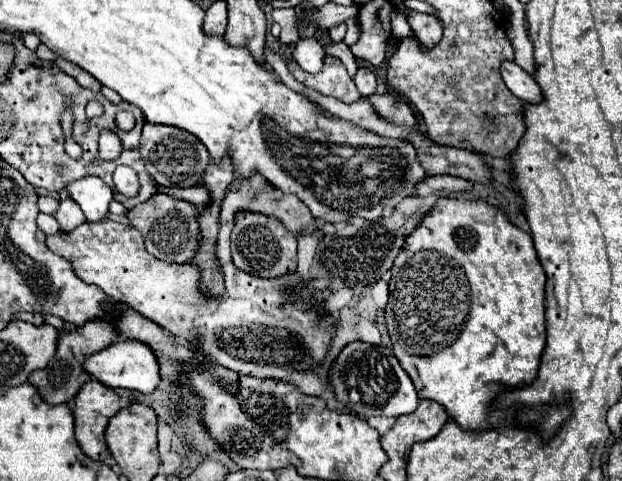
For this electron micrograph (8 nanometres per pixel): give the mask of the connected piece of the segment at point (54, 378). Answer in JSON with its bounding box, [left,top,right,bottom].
[29,315,119,405]

